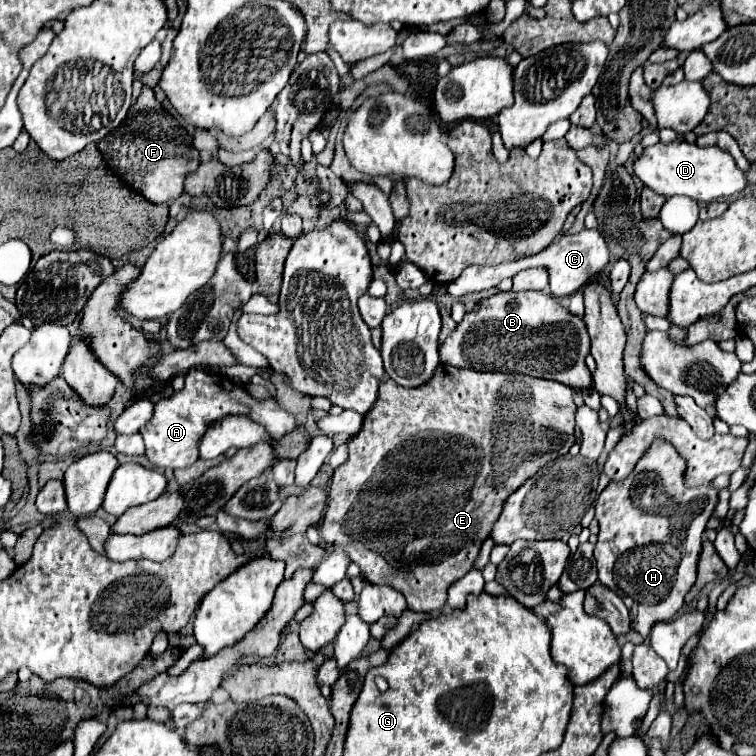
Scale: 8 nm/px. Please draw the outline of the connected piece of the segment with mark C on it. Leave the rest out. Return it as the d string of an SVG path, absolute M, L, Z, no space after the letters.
M585 228L585 230L581 230L581 234L561 234L545 250L541 250L533 256L515 260L515 266L517 266L517 272L525 270L525 268L535 268L535 266L545 268L549 272L549 288L551 288L553 296L563 298L563 296L571 296L573 292L577 292L593 274L603 270L607 262L609 262L609 250L607 250L605 238L597 230Z

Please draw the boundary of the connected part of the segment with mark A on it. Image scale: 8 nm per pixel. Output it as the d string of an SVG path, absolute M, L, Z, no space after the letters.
M193 368L185 374L183 390L175 392L169 398L161 398L155 404L153 418L141 430L147 446L145 456L157 468L187 468L199 460L199 442L205 436L207 428L227 416L245 416L255 424L261 424L275 442L297 428L295 414L287 412L275 400L257 400L245 390L245 386L231 382L221 374L207 374L205 370Z

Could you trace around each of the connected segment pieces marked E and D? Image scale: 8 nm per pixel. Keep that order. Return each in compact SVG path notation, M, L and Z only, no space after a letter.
M441 364L437 366L433 378L417 388L403 388L393 380L385 380L379 386L377 402L365 414L361 432L349 440L349 458L333 472L333 484L329 490L329 500L321 522L321 536L327 544L343 548L345 554L361 568L361 576L369 584L391 586L399 590L405 596L409 610L431 612L431 614L441 612L447 602L449 586L459 578L463 578L469 570L473 570L473 562L477 560L481 544L491 536L493 524L503 512L505 500L531 476L535 476L547 462L565 456L569 448L575 444L575 412L577 406L573 400L573 390L569 390L569 386L553 380L529 378L525 374L473 372L473 370L461 370Z
M673 140L669 144L659 142L655 146L647 146L643 154L635 160L633 170L645 186L661 196L671 198L675 194L681 194L705 204L715 200L727 200L747 186L745 174L737 168L727 152L717 150L715 146L699 148L697 144L689 144L687 140Z

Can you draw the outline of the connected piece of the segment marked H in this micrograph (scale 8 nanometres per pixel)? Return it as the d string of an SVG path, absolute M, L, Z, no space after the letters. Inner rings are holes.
M653 442L645 460L637 464L637 474L625 478L625 482L611 482L601 496L597 498L595 518L599 520L601 532L595 544L595 560L599 570L599 582L611 588L629 608L631 614L631 630L639 632L645 640L649 638L649 630L655 622L671 620L675 612L683 606L685 594L695 584L695 570L697 570L697 552L701 550L703 530L707 520L713 514L717 504L717 490L715 488L687 488L683 482L685 460L669 446L667 442ZM683 508L683 522L677 522L677 514ZM649 544L657 544L655 550L647 550ZM645 546L645 552L629 552L635 548Z

